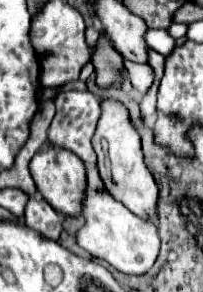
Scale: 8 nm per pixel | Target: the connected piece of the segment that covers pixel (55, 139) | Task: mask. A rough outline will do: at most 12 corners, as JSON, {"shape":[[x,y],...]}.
{"shape":[[89,91],[55,99],[49,143],[73,151],[87,167],[101,115]]}

